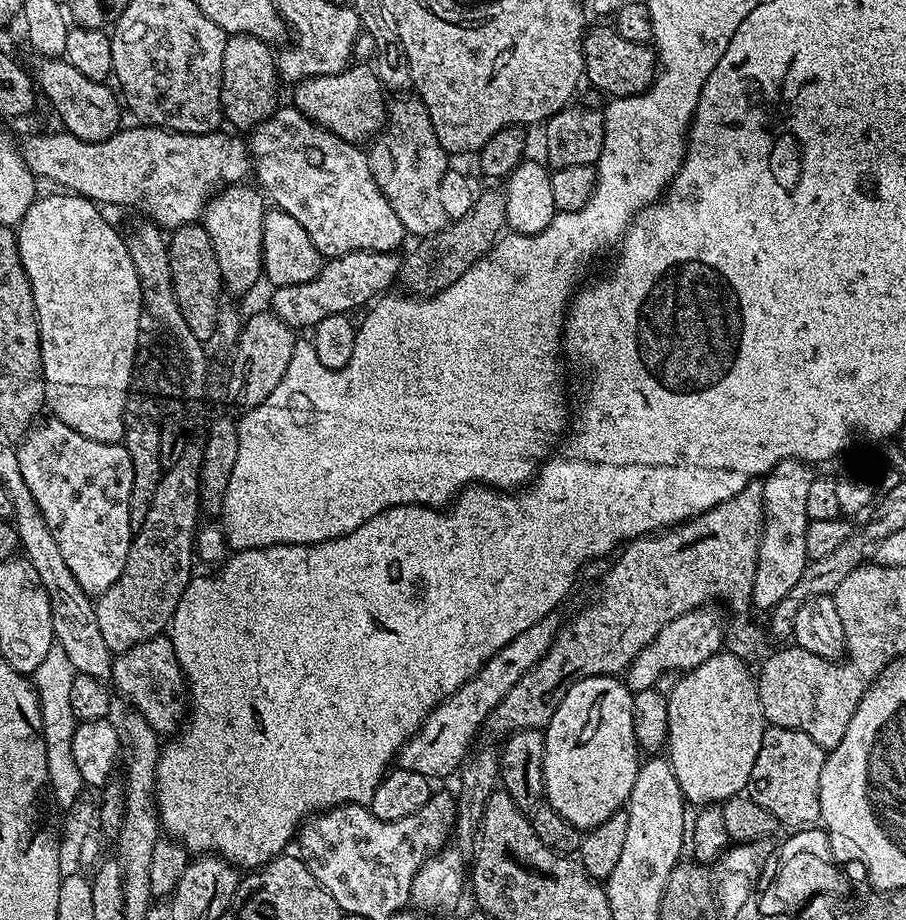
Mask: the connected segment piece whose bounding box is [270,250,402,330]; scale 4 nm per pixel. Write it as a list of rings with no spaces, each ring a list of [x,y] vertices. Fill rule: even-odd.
[[[370,250],[331,257],[318,275],[310,278],[310,282],[302,282],[298,286],[272,288],[270,311],[294,330],[315,329],[316,324],[330,315],[352,314],[355,308],[363,309],[385,295],[391,289],[388,287],[397,283],[401,261],[396,252]]]

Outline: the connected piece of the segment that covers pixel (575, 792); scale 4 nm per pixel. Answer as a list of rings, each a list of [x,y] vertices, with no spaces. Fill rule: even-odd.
[[[587,676],[585,680],[577,680],[574,686],[570,686],[566,698],[562,698],[558,710],[554,710],[554,718],[550,718],[548,727],[543,729],[544,741],[546,742],[546,750],[544,751],[544,794],[546,804],[552,807],[554,811],[557,811],[566,822],[572,823],[576,828],[589,830],[598,827],[600,823],[605,822],[612,814],[621,811],[627,805],[630,798],[630,790],[634,790],[634,778],[640,769],[642,756],[638,751],[634,734],[633,695],[623,679],[615,676]]]

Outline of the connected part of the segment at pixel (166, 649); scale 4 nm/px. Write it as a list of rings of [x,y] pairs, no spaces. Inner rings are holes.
[[[161,634],[119,653],[112,662],[111,687],[124,700],[132,703],[131,707],[157,734],[179,733],[186,720],[186,709],[190,704],[188,685],[184,671],[174,654],[174,646],[167,635]]]

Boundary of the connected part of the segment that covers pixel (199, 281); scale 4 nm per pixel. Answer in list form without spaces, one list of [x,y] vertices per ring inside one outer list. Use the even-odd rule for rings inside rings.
[[[203,223],[184,224],[171,233],[168,240],[168,261],[176,301],[182,310],[182,318],[186,318],[186,326],[190,326],[190,334],[194,334],[194,338],[202,342],[208,342],[208,339],[211,341],[216,335],[216,323],[222,307],[222,281],[218,258],[214,254],[210,234],[206,234]]]

